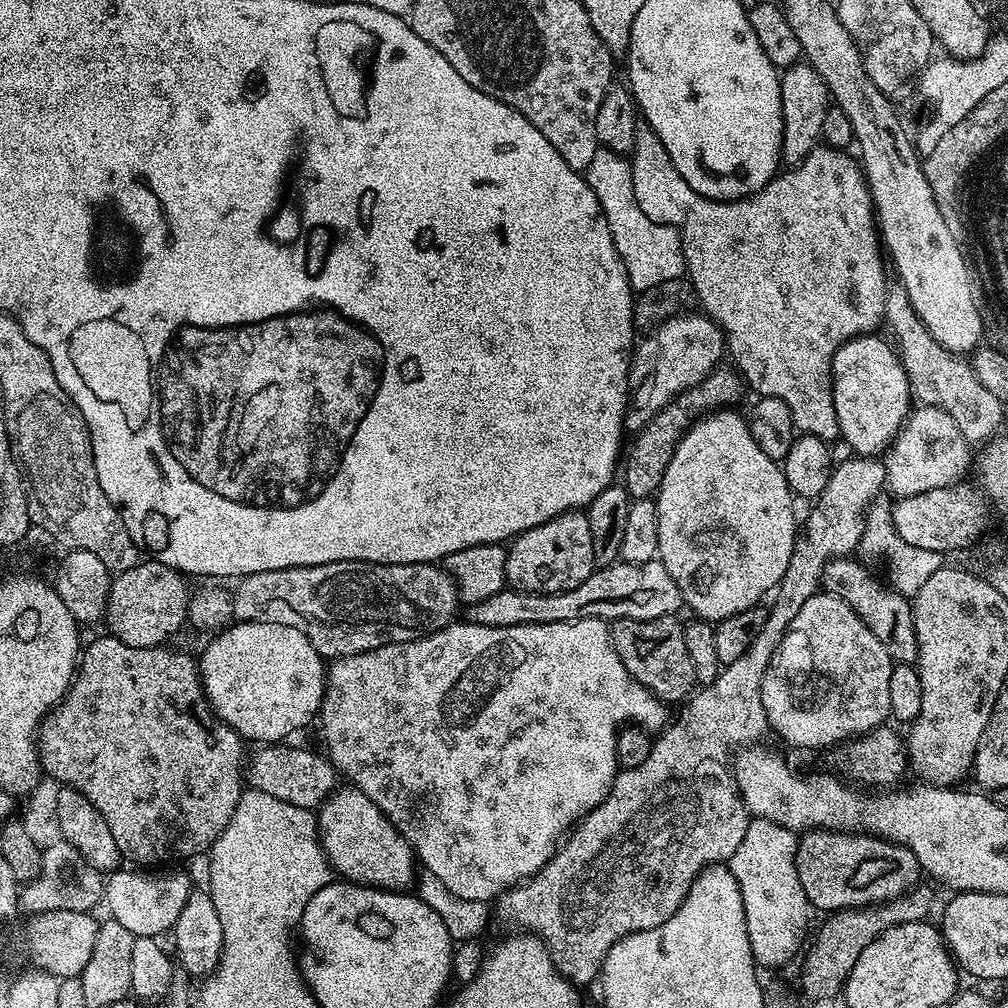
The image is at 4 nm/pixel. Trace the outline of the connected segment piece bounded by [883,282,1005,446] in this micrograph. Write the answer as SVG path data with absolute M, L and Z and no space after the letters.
M899 282L889 283L883 323L886 328L888 324L889 330L892 331L891 339L906 370L910 391L923 407L946 410L946 414L954 418L958 430L962 430L962 434L972 446L987 444L1001 431L1000 423L1004 420L1005 405L998 398L994 398L994 394L990 394L990 390L986 390L982 382L978 382L971 363L964 361L963 364L960 361L963 359L957 353L946 350L937 342L934 334L926 330L926 326L912 308L903 284Z

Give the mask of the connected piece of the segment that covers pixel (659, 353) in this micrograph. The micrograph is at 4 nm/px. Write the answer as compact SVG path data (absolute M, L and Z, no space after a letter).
M685 314L675 316L662 324L656 325L654 332L647 333L644 340L635 345L632 366L628 370L628 402L629 409L624 414L624 426L629 433L635 434L645 428L673 398L688 388L702 383L712 372L715 372L720 359L726 356L726 341L724 331L720 329L707 314Z

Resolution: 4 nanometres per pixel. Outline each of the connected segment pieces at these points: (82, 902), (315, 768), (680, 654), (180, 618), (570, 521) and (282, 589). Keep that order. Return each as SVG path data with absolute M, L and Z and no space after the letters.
M56 838L49 848L43 849L42 870L38 878L27 881L20 888L19 907L28 914L53 912L54 910L74 910L75 912L92 912L95 904L104 899L105 877L74 846L70 846L63 838Z
M277 742L267 746L257 747L257 752L247 757L246 784L248 788L260 788L262 794L274 794L274 798L282 798L282 802L290 802L290 806L302 806L309 810L319 809L320 805L336 791L338 773L327 755L311 752L308 748L284 748L283 743Z
M663 616L653 620L618 620L611 625L612 645L618 658L622 658L622 666L665 702L687 701L697 687L694 665L686 650L684 624L678 621L676 616Z
M148 558L135 564L130 570L117 572L112 577L108 610L107 631L118 637L126 646L158 648L188 620L190 587L185 573Z
M583 511L563 512L545 524L526 530L506 548L506 584L520 592L558 594L582 586L598 565L590 538L590 522Z
M339 560L301 568L266 570L243 577L234 588L232 614L237 621L278 622L278 626L294 626L310 638L325 658L357 656L384 644L405 644L447 628L457 619L456 607L462 601L452 577L443 567L431 564L372 564L369 560Z

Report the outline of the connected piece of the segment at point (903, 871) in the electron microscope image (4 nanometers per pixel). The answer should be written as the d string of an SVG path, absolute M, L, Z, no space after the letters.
M827 828L808 830L799 837L796 865L809 905L813 909L821 908L824 914L839 912L842 908L884 904L917 887L922 877L918 858L906 846L891 844L879 836L834 832Z

